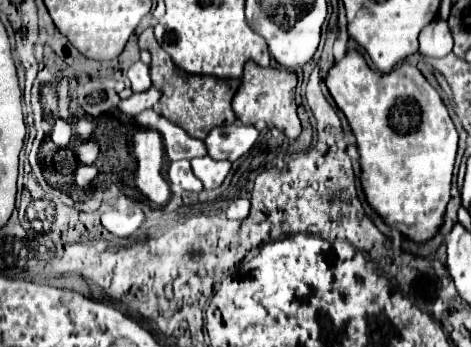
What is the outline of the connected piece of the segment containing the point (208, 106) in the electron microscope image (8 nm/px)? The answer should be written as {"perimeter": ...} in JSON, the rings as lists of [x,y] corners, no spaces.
{"perimeter":[[[152,29],[142,31],[138,37],[138,43],[140,43],[140,49],[146,49],[152,55],[152,69],[150,69],[152,81],[164,93],[162,99],[154,105],[156,113],[170,119],[172,123],[182,127],[190,137],[196,137],[196,139],[206,139],[210,129],[214,129],[218,125],[230,125],[236,121],[230,101],[232,101],[236,89],[240,87],[240,79],[218,79],[218,77],[210,77],[210,75],[188,75],[188,73],[180,71],[172,63],[170,55],[158,45]]]}

